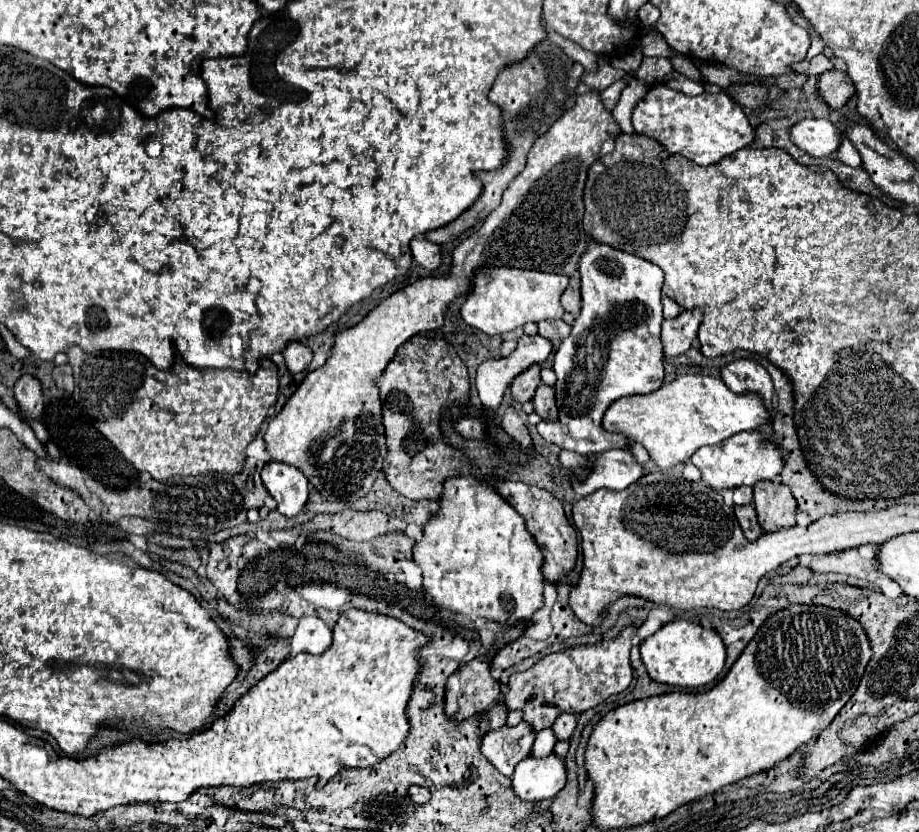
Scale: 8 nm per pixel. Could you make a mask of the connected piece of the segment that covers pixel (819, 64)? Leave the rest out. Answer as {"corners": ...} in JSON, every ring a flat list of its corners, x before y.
{"corners":[[817,54,815,58,811,58,811,60,803,60,803,62,795,64,793,68,795,68,795,73,798,74,805,73,819,76,819,74,823,74,825,70,831,70,831,68,833,68,833,62,831,62,829,58,825,58,823,54]]}

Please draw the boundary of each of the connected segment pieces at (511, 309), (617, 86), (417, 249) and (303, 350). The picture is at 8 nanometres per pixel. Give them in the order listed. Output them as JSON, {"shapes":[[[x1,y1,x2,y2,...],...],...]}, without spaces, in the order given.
{"shapes":[[[485,266,479,268,473,274,473,288,467,294,467,300,461,304,461,318,465,324,493,336,493,334,503,334,509,330,515,330,519,326,525,326,527,322,541,322,541,320,559,320,563,316,561,308,561,294,565,292,569,284,567,276,557,276,557,274,545,274,537,270,521,270,521,268,511,268,511,266]],[[621,79,614,82,611,86,601,93,601,101,608,110,612,110,617,104,621,91,628,85,628,82]],[[413,238,409,242,411,246,411,254,413,254,413,260,429,270,435,270,439,268,441,264,441,256,439,256,439,244,435,242,429,242,425,238]],[[291,342,285,350,283,350,287,368,291,374,299,374,303,372,309,364,311,364,311,350,303,344,303,342]]]}

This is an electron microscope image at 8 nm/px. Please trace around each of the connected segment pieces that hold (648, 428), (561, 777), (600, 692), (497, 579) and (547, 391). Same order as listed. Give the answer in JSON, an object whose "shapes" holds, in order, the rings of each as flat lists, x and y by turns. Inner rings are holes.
{"shapes":[[[687,374,663,384,651,394,615,400,607,408,601,424,607,432,623,434,643,444,659,468,673,468,689,460,701,446,719,444,737,432,755,430,765,420,767,408,757,394,739,396,729,392,719,378]],[[555,754,547,756,547,758,533,758,533,756,527,756,525,760,521,760,511,776,511,786,513,786,513,792,519,800,523,802,539,802,539,800,547,800,547,798,553,798,559,790,563,790,567,782,567,770,565,770,565,762,561,758,557,758]],[[629,626,619,638,595,646,573,646,539,660,525,672,513,672,507,682,505,708,507,712,521,710,523,722,533,726,533,732,549,728,563,712,581,714,595,708,613,694,623,692,633,680,629,650,637,636,637,628]],[[465,474,461,478,449,478,445,482,445,490,439,500,439,506,441,506,441,510,431,516,431,520,423,528,423,538,413,548,413,560,423,570,423,588,431,596,433,604,437,608,445,608,455,614,463,614,467,618,485,618,485,620,491,620,497,624,513,626,513,624,519,624,519,620,531,620,531,616,539,608,543,608,543,572,541,572,541,552,539,552,537,544,533,544,533,536,529,536,529,532,525,532,525,520,521,520,521,516,517,516,517,512,513,512,513,508,509,508,509,504,505,504,505,500,501,500,501,496,497,496,493,492,493,488,489,488,487,484,481,484,479,480,475,480,475,476,469,476,469,474]],[[541,384,533,396,533,408,543,420,557,420,557,404,553,396,553,388]]]}

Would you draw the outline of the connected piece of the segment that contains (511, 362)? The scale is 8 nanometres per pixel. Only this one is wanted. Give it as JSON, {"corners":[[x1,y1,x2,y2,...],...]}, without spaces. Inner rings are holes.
{"corners":[[523,334,519,338,517,347,512,354,505,356,505,358,499,358,499,360,487,360,485,364,481,364,479,370,477,370,477,390,479,390,483,414,489,416,489,418,495,418,497,412,499,412,499,408,501,408,501,400,503,400,507,386,511,384,517,374,525,372,529,366,543,364,545,358,551,354,551,350,553,350,551,340,547,340,547,338,539,336,539,334,535,334,535,336]]}

